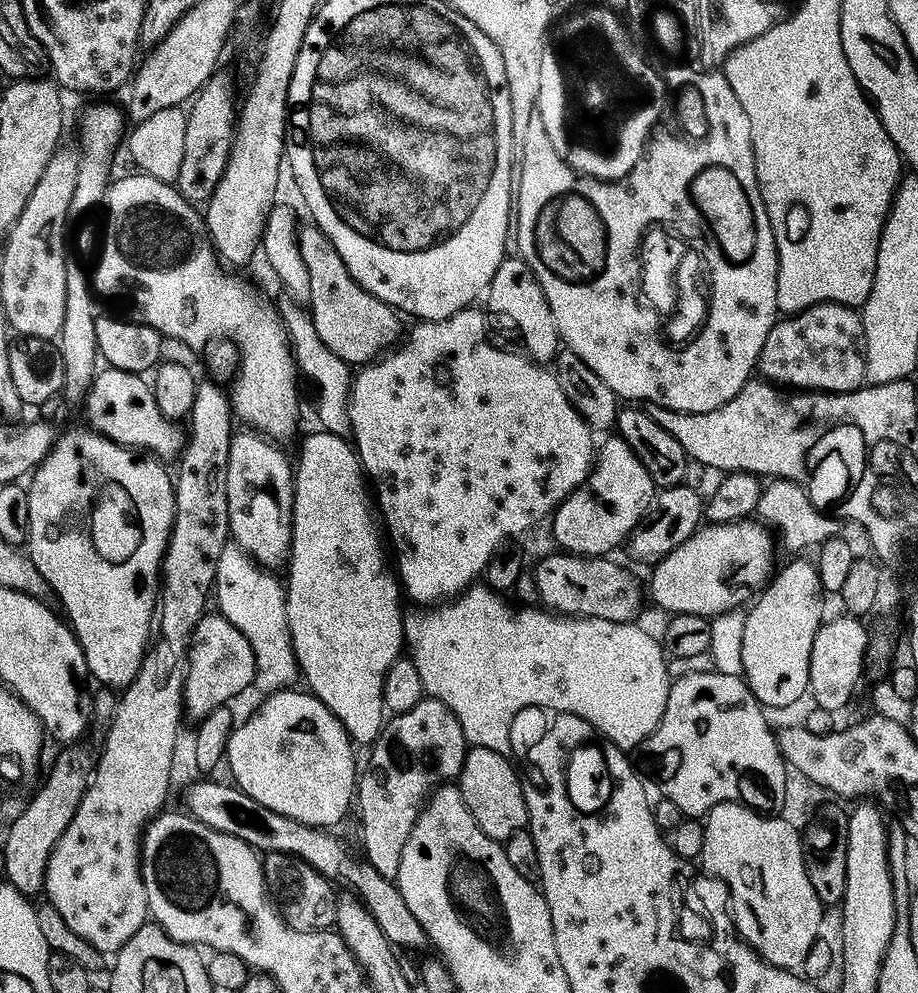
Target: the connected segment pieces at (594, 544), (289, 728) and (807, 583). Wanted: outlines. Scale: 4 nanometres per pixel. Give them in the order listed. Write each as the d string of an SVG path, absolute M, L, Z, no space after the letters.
M619 434L609 435L604 445L599 445L594 456L592 470L583 484L569 494L550 517L553 538L557 549L574 556L608 556L616 547L625 543L632 529L643 520L648 507L658 495L655 482L651 480L646 466L640 461L639 454Z
M311 691L271 693L268 700L249 720L232 728L226 743L226 766L232 771L236 787L250 794L254 802L262 802L277 814L286 814L315 828L331 829L351 809L358 779L354 741L342 722Z
M811 559L796 560L784 569L777 571L769 579L766 587L755 597L756 605L747 609L742 630L742 676L748 689L756 696L756 701L765 709L788 708L800 699L805 699L808 692L808 667L810 666L810 650L814 642L814 634L820 629L820 596L822 589L816 565Z

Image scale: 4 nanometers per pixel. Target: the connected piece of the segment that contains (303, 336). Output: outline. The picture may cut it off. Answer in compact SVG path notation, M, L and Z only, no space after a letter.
M283 294L279 300L277 298L274 305L280 314L280 321L286 331L289 345L296 348L297 371L303 376L303 379L305 376L308 381L316 386L314 410L320 422L319 427L336 437L349 439L352 434L352 427L349 422L347 400L348 389L351 388L351 367L326 349L325 344L318 338L317 331L314 330L311 313L305 307L295 303L288 294Z

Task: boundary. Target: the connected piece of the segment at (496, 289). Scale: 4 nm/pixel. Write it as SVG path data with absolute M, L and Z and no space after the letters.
M506 256L494 270L494 278L487 286L487 311L509 320L516 327L520 340L524 343L523 351L537 362L555 361L562 348L560 335L556 332L556 323L550 314L550 306L546 302L546 294L542 294L542 286L538 278L530 270L530 266L519 256Z

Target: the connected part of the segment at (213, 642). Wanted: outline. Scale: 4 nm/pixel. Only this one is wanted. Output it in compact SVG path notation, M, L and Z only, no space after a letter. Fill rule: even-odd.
M205 614L200 617L198 635L191 641L188 650L188 666L184 677L184 703L186 712L195 718L203 718L208 713L227 705L228 700L235 698L239 692L244 692L253 687L256 678L256 667L254 666L254 650L250 650L250 642L237 628L224 616L219 614Z

